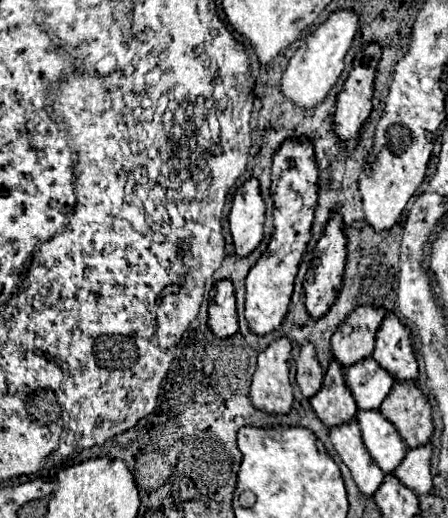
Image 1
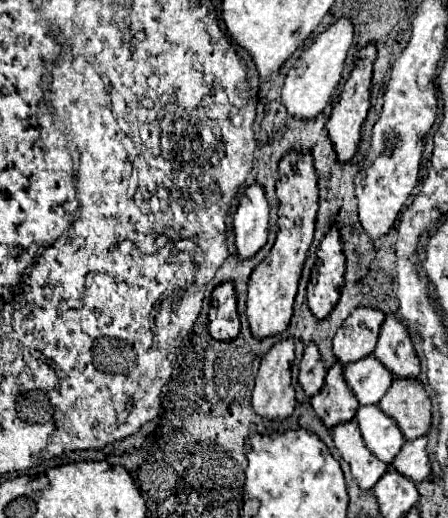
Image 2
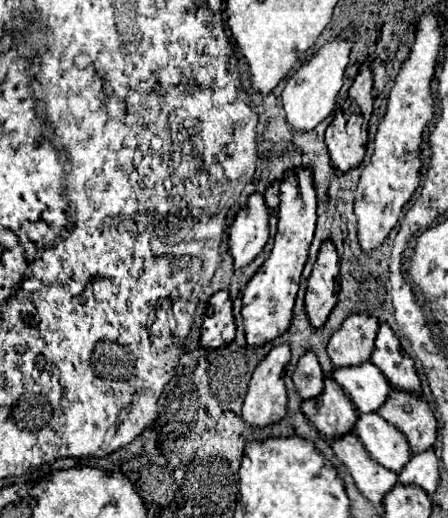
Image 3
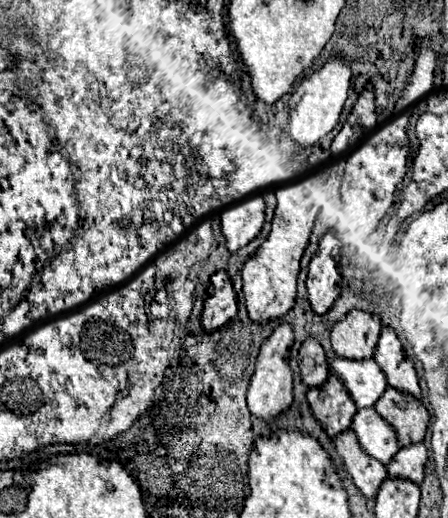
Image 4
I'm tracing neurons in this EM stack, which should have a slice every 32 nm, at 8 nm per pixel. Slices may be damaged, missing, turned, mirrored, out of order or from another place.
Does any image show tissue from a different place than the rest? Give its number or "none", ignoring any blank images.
none

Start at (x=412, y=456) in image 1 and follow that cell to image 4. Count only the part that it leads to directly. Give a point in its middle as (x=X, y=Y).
(x=409, y=464)

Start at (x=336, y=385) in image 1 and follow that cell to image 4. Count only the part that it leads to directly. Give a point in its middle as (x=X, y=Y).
(x=333, y=409)

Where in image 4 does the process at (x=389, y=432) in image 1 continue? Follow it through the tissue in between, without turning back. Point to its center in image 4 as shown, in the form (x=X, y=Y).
(x=376, y=436)

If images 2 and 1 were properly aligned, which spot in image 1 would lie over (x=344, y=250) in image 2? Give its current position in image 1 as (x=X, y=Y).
(x=344, y=248)

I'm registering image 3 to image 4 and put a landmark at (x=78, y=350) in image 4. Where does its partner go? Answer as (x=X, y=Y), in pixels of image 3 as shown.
(x=87, y=368)

